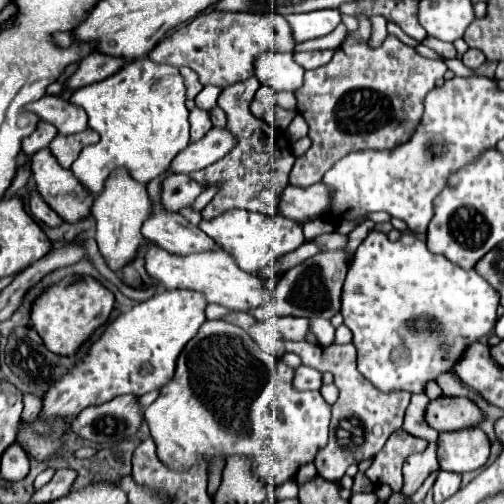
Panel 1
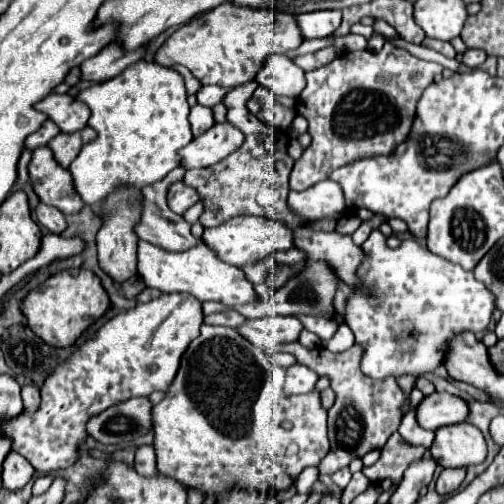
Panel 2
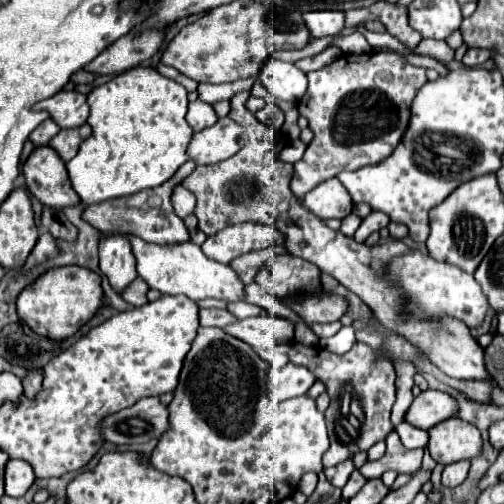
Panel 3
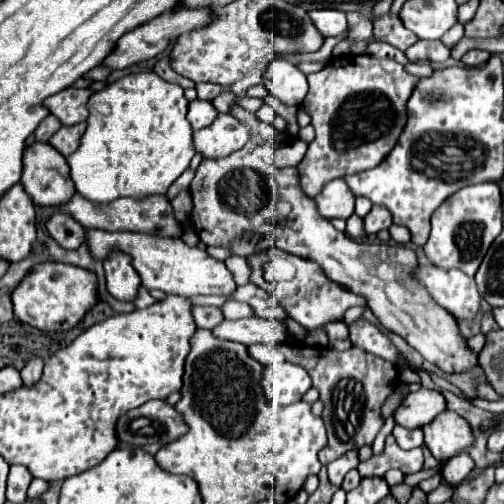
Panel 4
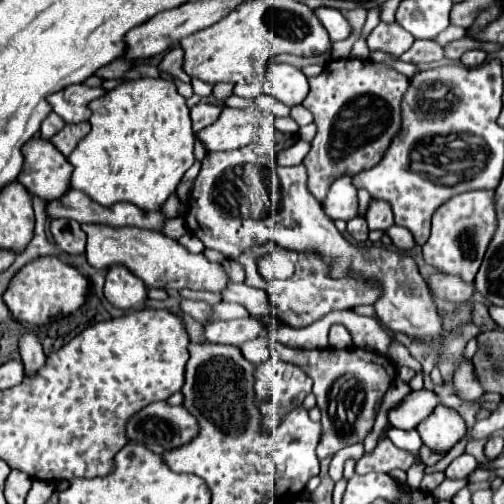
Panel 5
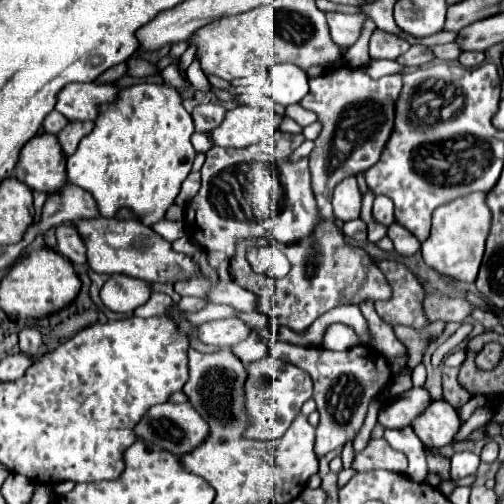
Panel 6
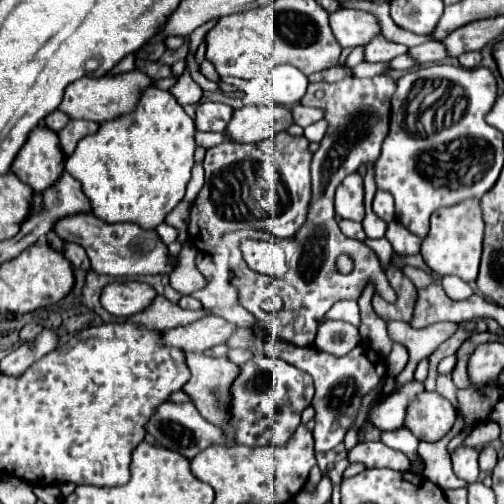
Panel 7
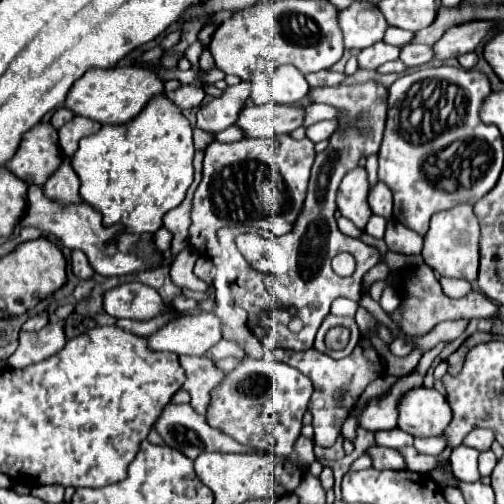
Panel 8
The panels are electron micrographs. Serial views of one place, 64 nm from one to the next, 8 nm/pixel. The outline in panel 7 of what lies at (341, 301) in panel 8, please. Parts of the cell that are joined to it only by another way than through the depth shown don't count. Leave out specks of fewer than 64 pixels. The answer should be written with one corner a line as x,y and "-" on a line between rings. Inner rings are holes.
338,302
336,306
330,308
330,312
324,316
324,320
344,320
354,326
360,326
360,310
356,302

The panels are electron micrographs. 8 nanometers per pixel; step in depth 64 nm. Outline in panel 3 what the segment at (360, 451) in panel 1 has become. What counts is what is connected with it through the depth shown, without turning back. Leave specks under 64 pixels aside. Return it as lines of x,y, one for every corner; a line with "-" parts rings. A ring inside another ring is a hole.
292,342
286,346
286,354
294,364
304,364
314,372
318,380
326,384
326,392
330,394
330,406
326,410
326,426
330,436
330,448
322,458
324,468
336,466
344,460
354,458
358,452
366,452
376,442
384,440
388,432
394,430
390,420
392,406
396,402
396,386
394,386
394,366
376,360
372,348
364,342
356,342
350,352
338,356
318,346
302,346

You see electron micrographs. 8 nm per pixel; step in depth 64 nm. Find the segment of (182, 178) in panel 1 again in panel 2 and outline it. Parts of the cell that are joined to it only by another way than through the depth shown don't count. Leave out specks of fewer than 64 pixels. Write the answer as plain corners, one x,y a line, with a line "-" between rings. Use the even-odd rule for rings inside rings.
184,180
174,182
172,188
168,188
168,206
176,214
184,214
196,200
198,200
198,194
192,188
188,188

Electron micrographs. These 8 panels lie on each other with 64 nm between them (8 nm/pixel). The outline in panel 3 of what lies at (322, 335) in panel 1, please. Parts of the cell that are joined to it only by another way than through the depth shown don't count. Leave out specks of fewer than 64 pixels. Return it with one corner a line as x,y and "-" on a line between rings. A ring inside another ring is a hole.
328,322
328,324
310,324
310,330
318,336
318,338
330,338
334,336
338,330
342,328
340,322

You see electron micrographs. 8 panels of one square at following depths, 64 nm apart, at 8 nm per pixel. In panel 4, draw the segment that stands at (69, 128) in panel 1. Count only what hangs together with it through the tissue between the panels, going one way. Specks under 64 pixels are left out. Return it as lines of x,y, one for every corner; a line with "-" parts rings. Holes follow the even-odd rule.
66,88
60,90
54,96
48,96
44,100
44,106
50,110
50,114
54,114
64,126
74,126
78,122
84,122
88,118
88,108
86,102
90,98
88,88

